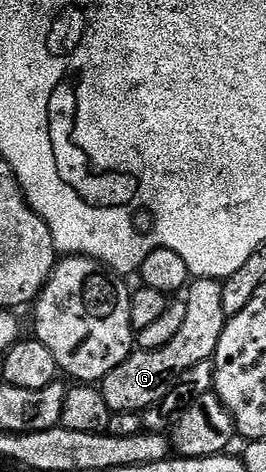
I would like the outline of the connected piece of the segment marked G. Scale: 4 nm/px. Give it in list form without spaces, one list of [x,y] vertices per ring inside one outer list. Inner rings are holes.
[[[194,279],[189,284],[184,299],[188,313],[184,316],[180,333],[176,333],[168,345],[160,345],[160,349],[135,349],[123,363],[112,369],[112,373],[108,373],[108,377],[102,379],[100,390],[111,412],[149,412],[155,405],[161,404],[181,375],[192,369],[192,365],[213,360],[216,345],[220,345],[220,333],[224,333],[228,318],[224,313],[223,298],[224,289],[217,279]]]

